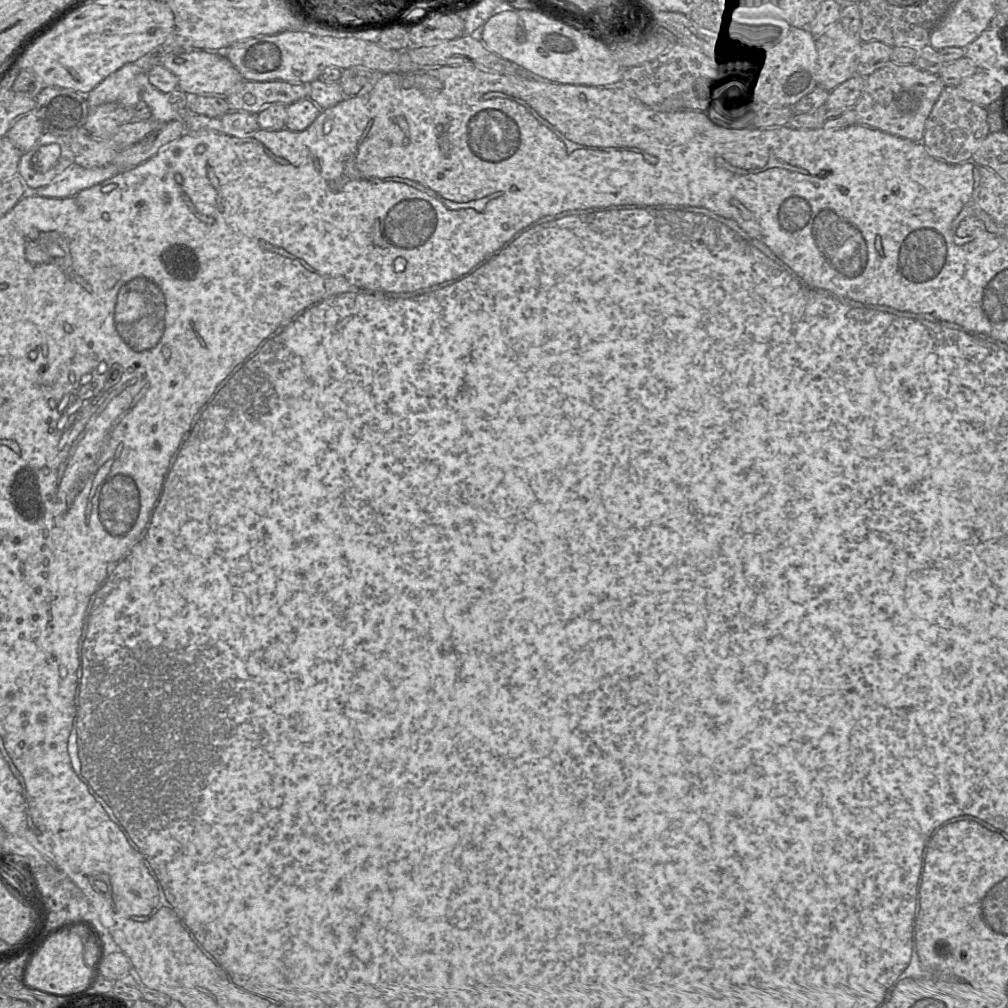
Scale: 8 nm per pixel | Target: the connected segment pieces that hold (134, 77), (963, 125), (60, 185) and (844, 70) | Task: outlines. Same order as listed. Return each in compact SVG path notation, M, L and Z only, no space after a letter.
M142 60L129 63L106 77L94 89L87 93L87 100L91 108L95 108L104 103L116 102L125 107L133 107L143 102L151 110L153 120L166 124L178 119L177 111L169 102L167 94L151 85L148 79L148 72Z
M946 86L926 120L921 143L935 158L960 164L972 160L974 152L990 133L986 107L966 100L956 87Z
M73 164L58 175L51 183L40 187L33 193L47 198L65 198L102 183L125 170L127 169L121 169L114 164L92 169Z
M840 23L815 37L817 84L828 92L856 74L859 40Z

